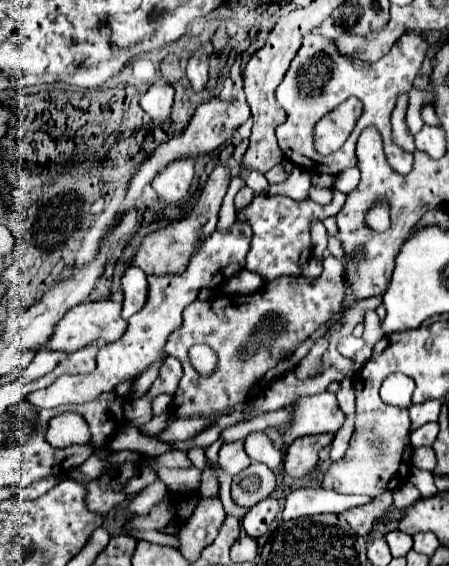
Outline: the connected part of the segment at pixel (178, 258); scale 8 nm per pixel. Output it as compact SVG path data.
M217 166L213 170L213 174L209 176L203 192L201 192L201 198L197 202L197 206L193 208L193 212L177 222L173 222L169 228L161 230L161 232L153 232L149 236L145 236L141 248L137 250L135 258L133 258L133 264L139 266L147 276L163 276L163 274L179 274L187 268L187 262L189 258L197 252L197 246L203 246L205 238L209 234L213 234L215 230L215 224L217 224L217 214L219 214L219 206L221 206L221 200L227 192L227 186L229 186L229 166Z

